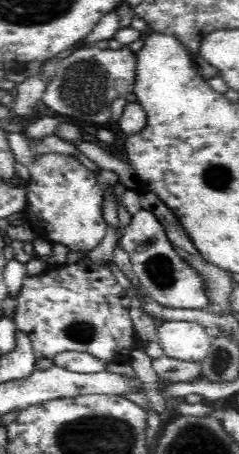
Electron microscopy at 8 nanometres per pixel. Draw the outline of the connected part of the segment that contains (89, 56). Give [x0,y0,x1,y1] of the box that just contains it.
[41,45,136,125]

